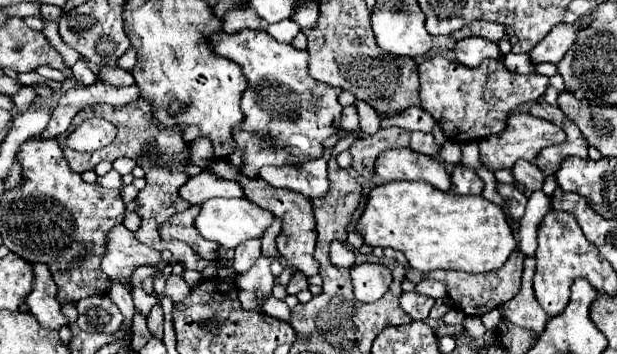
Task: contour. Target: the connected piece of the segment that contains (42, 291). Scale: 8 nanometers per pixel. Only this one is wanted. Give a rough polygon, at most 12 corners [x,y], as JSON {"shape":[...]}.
{"shape":[[35,265],[35,291],[27,305],[39,323],[71,327],[57,301],[47,265]]}

